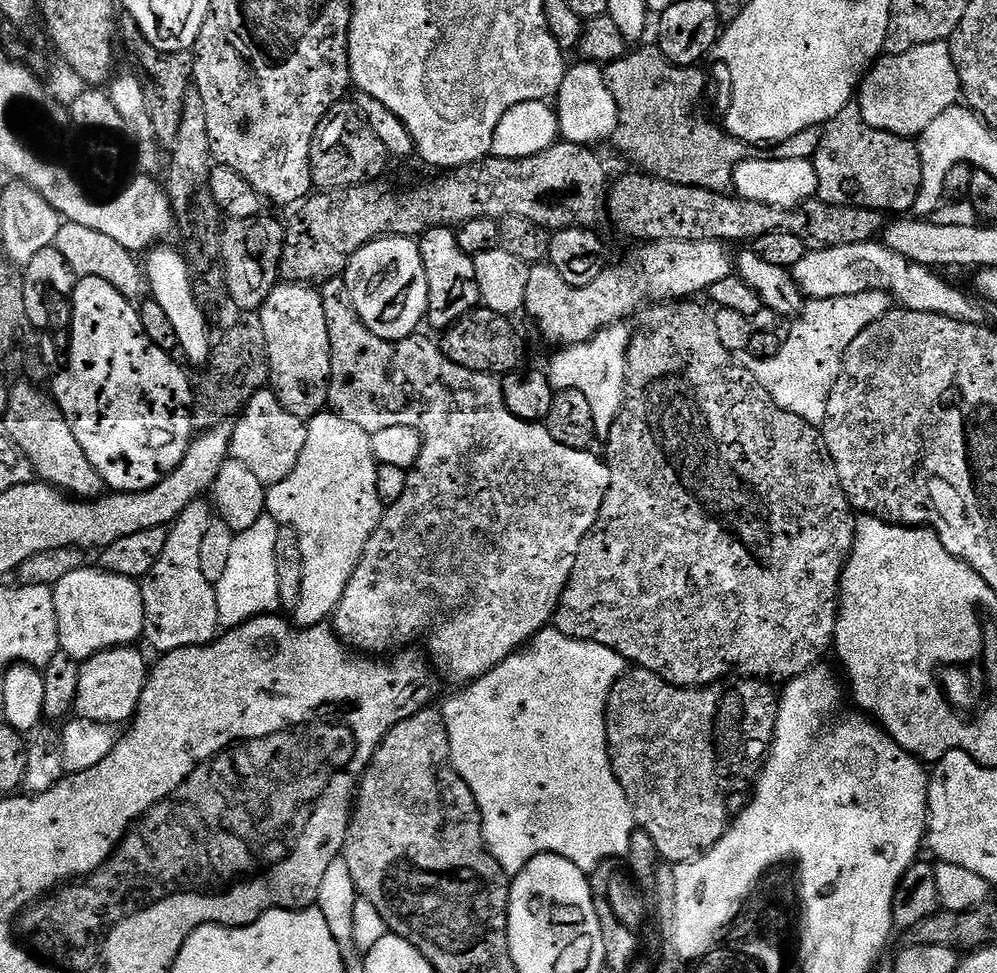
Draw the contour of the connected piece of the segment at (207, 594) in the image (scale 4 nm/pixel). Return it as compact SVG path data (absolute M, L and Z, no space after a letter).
M207 499L190 502L168 528L162 558L154 562L152 573L143 577L140 590L144 599L143 639L148 640L150 647L157 648L157 653L211 644L221 631L216 589L213 581L202 574L202 538L206 538L213 519L214 508Z

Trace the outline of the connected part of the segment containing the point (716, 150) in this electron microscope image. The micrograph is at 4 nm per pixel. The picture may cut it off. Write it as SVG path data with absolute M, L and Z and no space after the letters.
M658 46L631 52L618 60L613 60L604 68L604 77L610 86L610 94L614 94L614 102L618 106L618 126L614 144L640 167L637 169L643 169L649 176L657 176L660 180L669 180L682 186L727 193L733 183L733 169L749 159L754 148L746 141L739 140L737 136L732 136L719 123L711 124L696 113L696 107L704 96L704 87L708 84L703 67L683 68L671 64Z

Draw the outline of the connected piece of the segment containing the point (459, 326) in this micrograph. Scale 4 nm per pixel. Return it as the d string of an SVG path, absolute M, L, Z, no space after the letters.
M477 306L473 312L467 312L465 316L458 318L458 322L454 322L449 328L443 329L444 340L439 341L439 346L446 354L446 358L450 358L450 362L454 362L466 370L487 372L489 376L503 378L508 373L517 371L523 365L520 363L524 360L524 340L516 333L516 328L512 323L513 321L509 317L494 314L494 310Z

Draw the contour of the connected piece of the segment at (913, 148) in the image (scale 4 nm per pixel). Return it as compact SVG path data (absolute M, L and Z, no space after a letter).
M856 102L848 104L833 120L823 125L823 130L822 142L814 157L819 199L842 206L874 208L881 214L911 213L912 207L916 205L922 182L920 149L915 143L909 142L902 136L893 136L890 132L877 132L864 121L859 103Z

